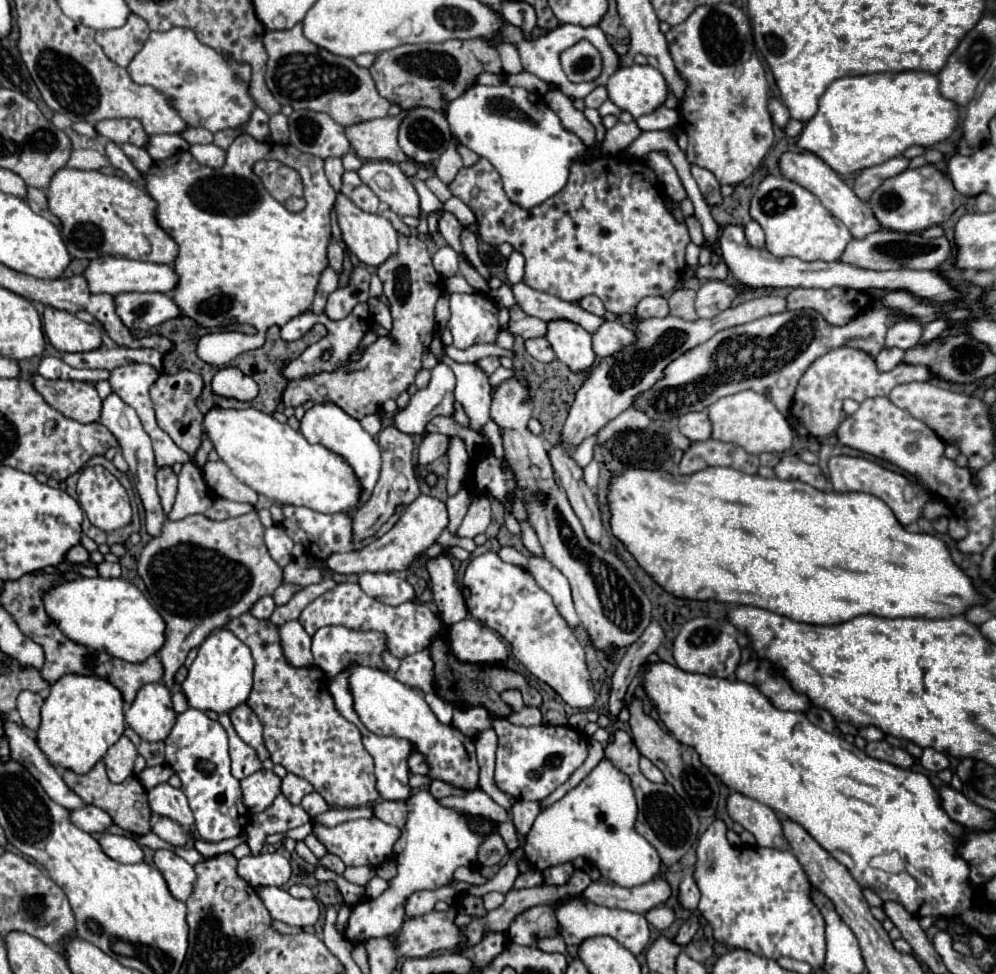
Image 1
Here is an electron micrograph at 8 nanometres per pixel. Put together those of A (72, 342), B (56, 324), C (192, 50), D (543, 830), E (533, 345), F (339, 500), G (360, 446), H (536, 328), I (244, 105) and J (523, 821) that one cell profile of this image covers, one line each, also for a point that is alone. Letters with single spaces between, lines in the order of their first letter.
A B
C I
D
E
F
G
H
J

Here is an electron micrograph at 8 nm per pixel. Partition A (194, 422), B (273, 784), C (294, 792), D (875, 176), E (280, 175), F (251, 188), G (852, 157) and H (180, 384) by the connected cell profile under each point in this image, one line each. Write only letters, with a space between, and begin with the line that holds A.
A H
B
C
D
E
F
G

